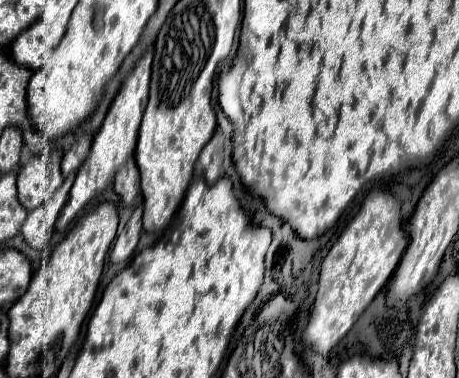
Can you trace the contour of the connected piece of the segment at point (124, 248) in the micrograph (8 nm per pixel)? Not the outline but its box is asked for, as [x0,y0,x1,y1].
[110,207,142,263]

